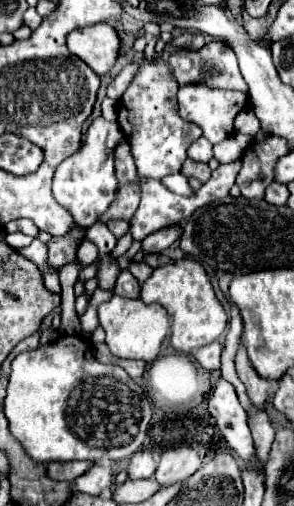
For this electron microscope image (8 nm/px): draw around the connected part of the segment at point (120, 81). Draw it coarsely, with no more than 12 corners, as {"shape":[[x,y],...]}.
{"shape":[[138,64],[128,66],[110,82],[108,98],[118,100],[132,82]]}

